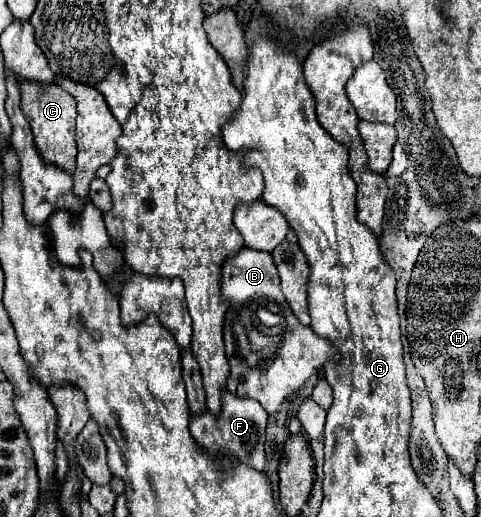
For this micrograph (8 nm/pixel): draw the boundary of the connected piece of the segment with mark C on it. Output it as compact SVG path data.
M19 81L19 93L21 93L21 111L27 117L35 147L45 159L45 163L51 163L59 169L65 169L67 173L75 171L75 117L77 117L77 103L69 93L59 89L55 83L39 83L39 81Z

